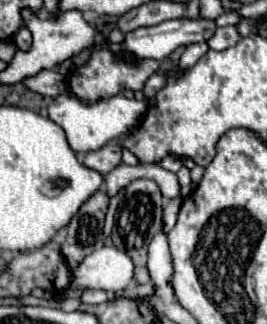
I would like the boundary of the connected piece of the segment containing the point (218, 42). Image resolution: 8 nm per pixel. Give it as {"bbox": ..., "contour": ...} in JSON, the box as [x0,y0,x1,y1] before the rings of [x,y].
{"bbox":[207,25,241,51],"contour":[[[229,25],[229,27],[219,27],[217,33],[215,33],[207,43],[209,43],[211,49],[223,51],[223,49],[233,47],[235,43],[239,43],[239,39],[241,39],[241,35],[239,35],[237,27],[231,27],[231,25]]]}

